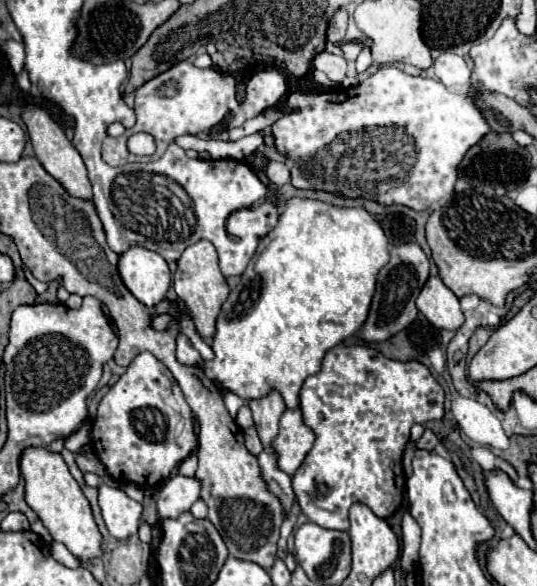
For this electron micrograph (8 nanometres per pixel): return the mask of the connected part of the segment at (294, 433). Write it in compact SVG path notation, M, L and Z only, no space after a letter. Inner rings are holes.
M301 408L285 410L279 424L279 436L275 438L275 450L279 454L279 468L289 476L299 468L307 452L315 442L315 432L305 424Z

